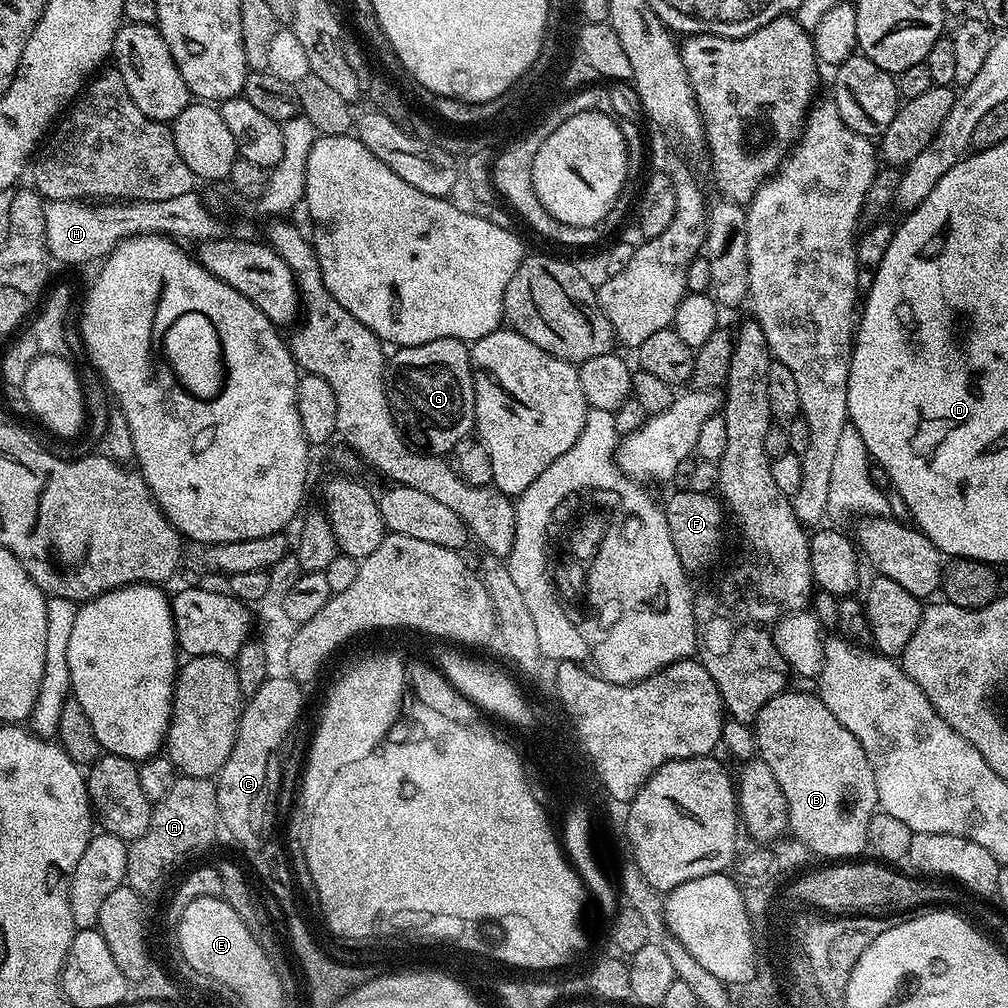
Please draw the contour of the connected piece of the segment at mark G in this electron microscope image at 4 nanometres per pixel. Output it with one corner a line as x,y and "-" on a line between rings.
438,338
409,348
397,347
393,352
386,364
388,401
404,439
411,447
433,456
451,453
452,447
473,431
476,422
469,345
454,338

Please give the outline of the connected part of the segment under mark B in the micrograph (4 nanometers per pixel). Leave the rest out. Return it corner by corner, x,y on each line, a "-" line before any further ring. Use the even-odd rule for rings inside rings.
780,692
757,714
754,721
755,751
759,759
774,770
774,778
778,778
778,786
782,786
782,794
786,794
788,807
788,826
791,835
801,840
808,847
809,853
828,858
856,858
860,851
868,848
868,827
870,818
878,810
878,786
874,782
874,770
870,766
870,758
866,758
866,750
826,710
819,695
808,692

